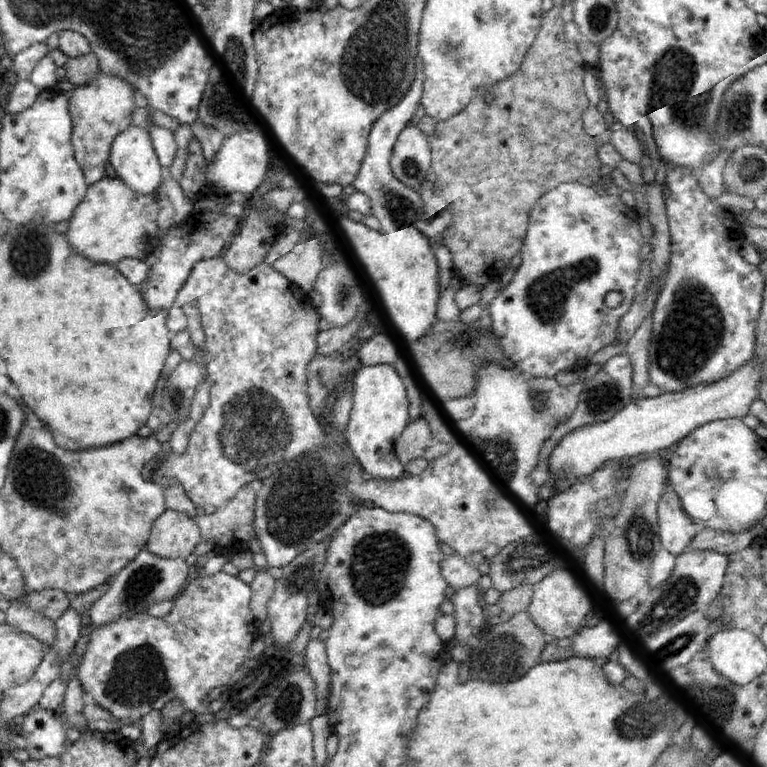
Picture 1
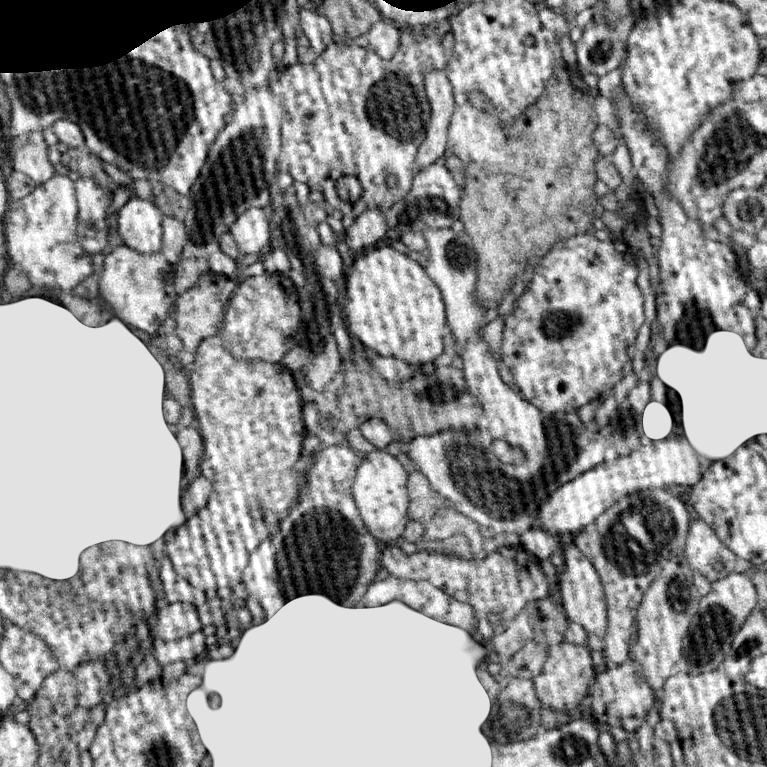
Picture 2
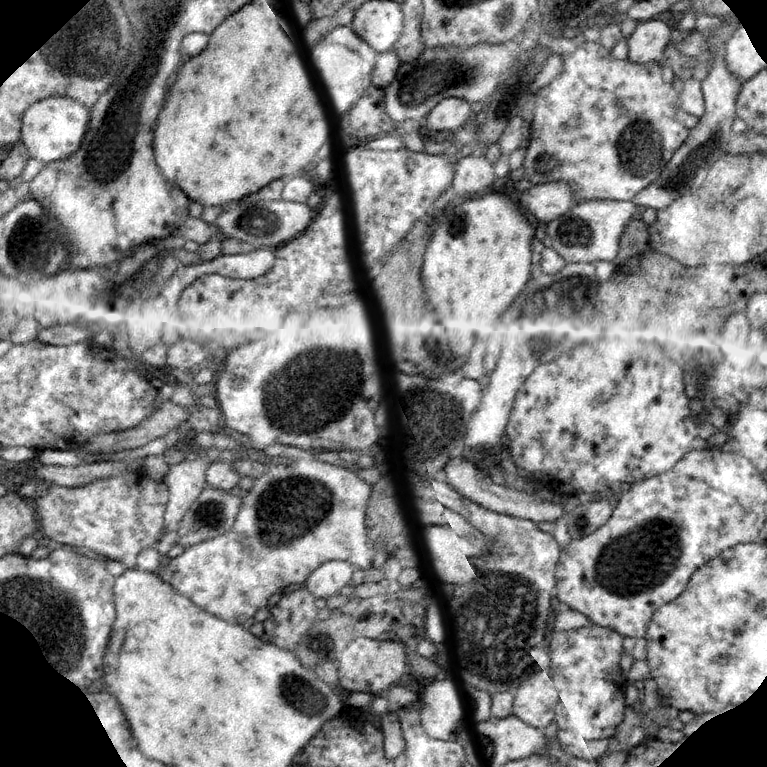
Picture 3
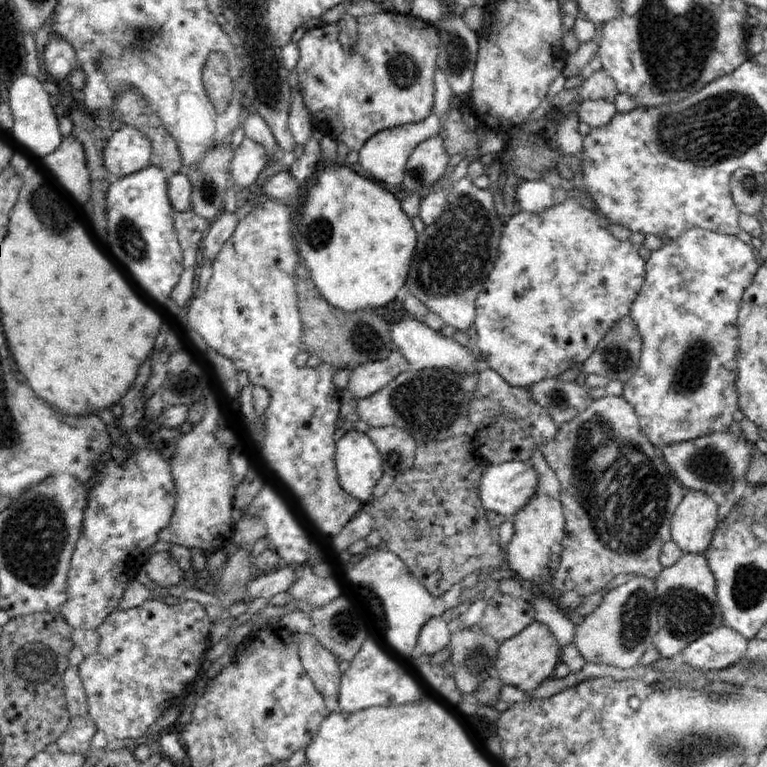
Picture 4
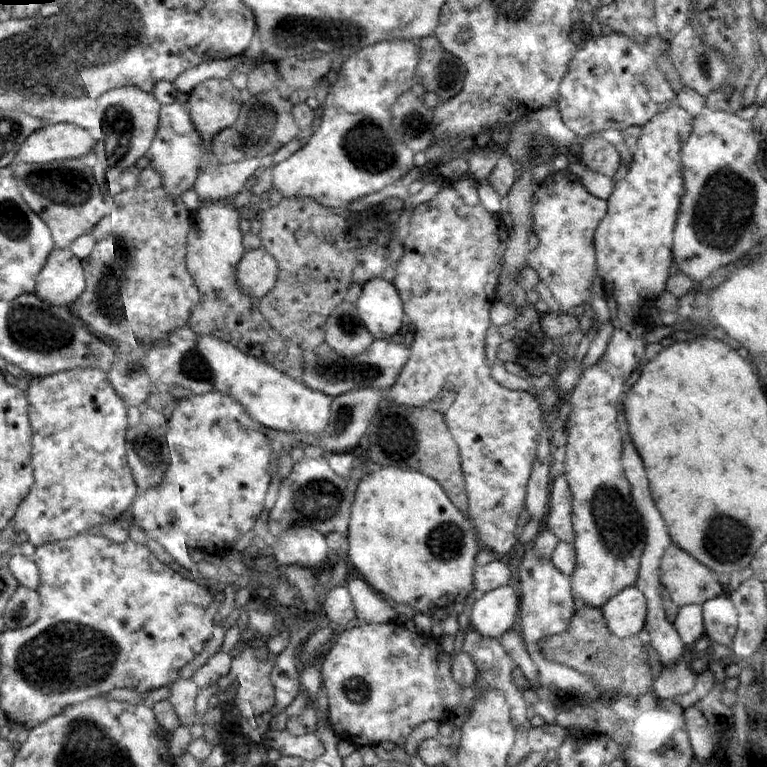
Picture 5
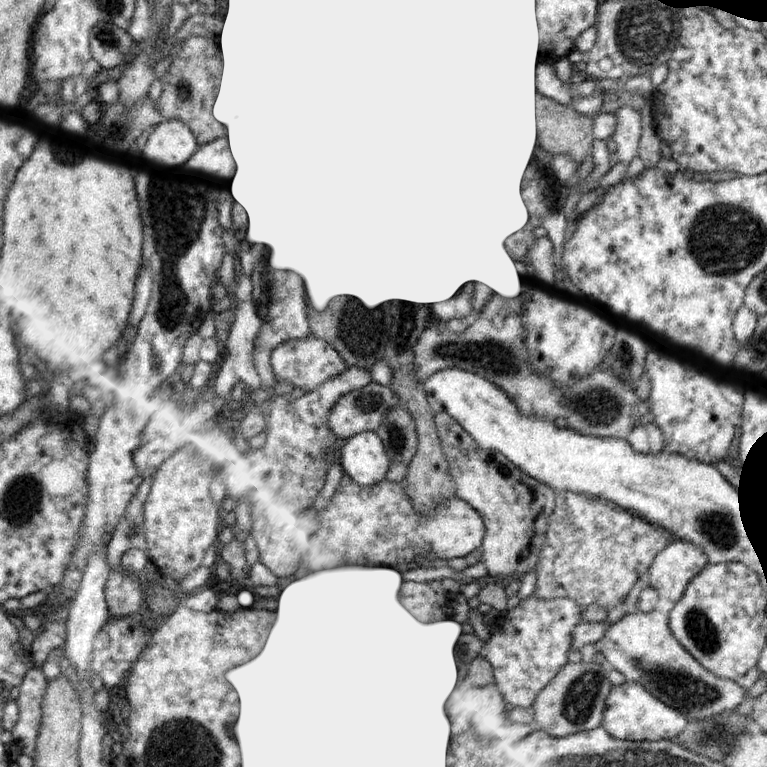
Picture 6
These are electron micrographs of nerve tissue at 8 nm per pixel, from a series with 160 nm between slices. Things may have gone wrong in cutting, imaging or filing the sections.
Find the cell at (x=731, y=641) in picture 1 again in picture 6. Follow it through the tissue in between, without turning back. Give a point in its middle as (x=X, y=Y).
(x=631, y=713)

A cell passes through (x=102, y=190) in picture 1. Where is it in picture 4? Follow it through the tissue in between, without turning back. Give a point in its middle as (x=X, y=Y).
(x=143, y=241)

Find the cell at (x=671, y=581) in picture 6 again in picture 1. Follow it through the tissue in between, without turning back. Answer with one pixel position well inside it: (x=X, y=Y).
(x=677, y=531)

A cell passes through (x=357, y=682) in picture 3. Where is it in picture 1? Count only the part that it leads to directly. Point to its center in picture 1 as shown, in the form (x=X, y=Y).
(x=560, y=602)

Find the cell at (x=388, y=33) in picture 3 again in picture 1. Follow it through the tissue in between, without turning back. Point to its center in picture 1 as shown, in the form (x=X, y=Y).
(x=134, y=158)

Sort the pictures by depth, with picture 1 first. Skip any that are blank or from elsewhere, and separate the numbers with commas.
1, 2, 3, 4, 5, 6

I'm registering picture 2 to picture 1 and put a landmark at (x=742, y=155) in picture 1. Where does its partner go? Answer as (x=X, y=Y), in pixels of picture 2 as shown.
(x=734, y=188)

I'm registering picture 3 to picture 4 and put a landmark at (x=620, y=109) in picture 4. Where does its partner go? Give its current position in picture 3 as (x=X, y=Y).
(x=761, y=337)

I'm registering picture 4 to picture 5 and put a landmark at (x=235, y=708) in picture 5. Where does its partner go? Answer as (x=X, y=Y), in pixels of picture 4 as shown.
(x=539, y=82)

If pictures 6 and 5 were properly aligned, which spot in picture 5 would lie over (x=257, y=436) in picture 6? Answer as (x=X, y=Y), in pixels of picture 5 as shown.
(x=484, y=315)

